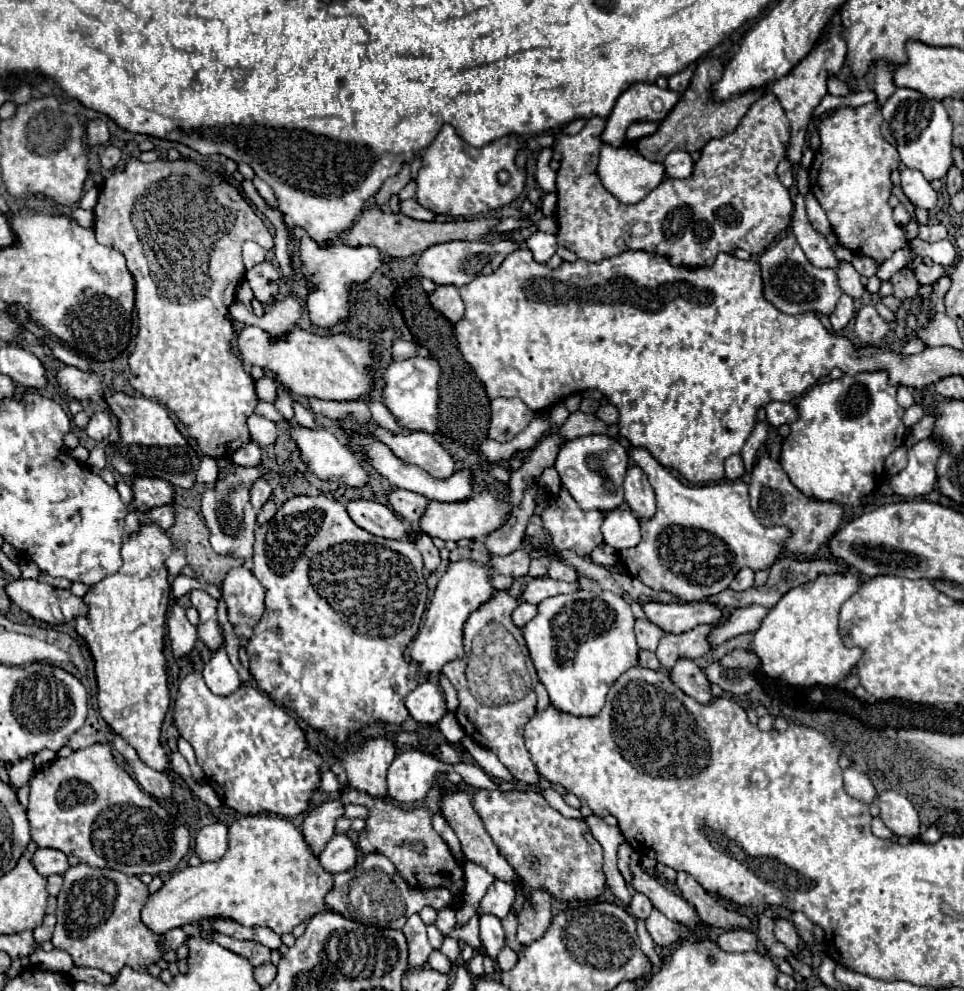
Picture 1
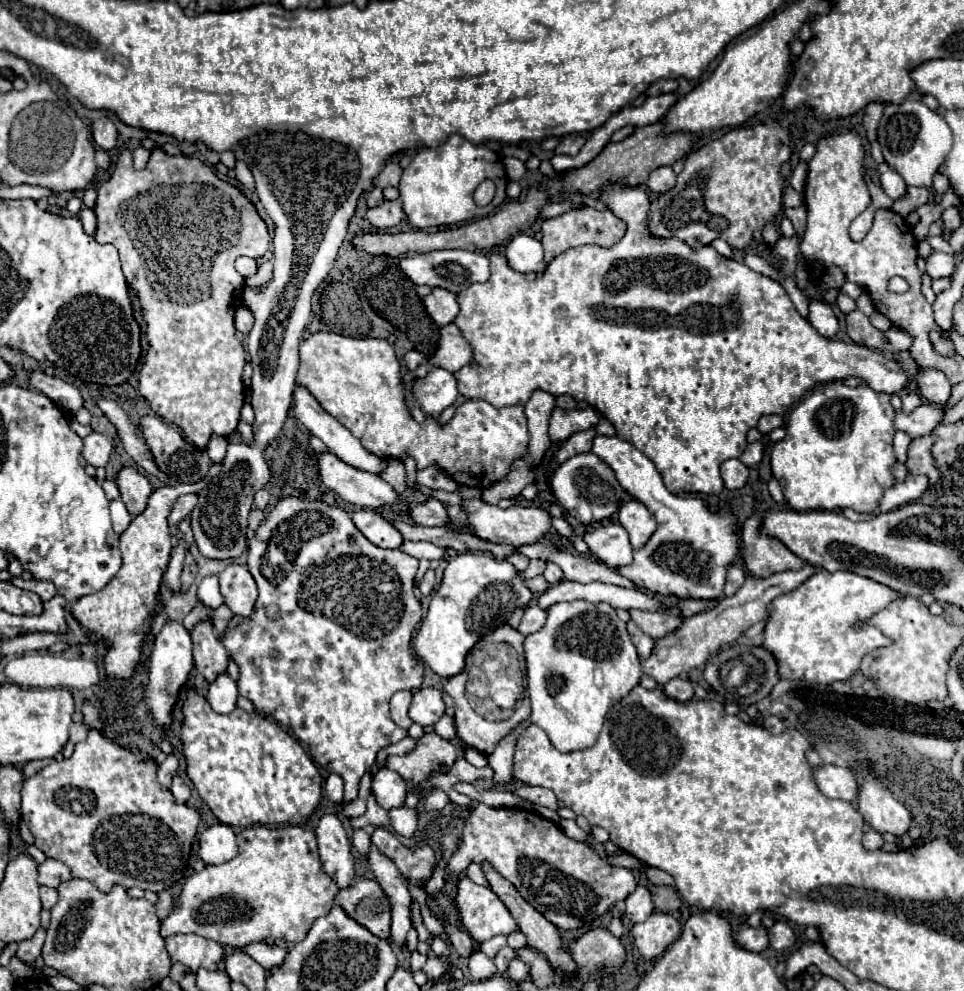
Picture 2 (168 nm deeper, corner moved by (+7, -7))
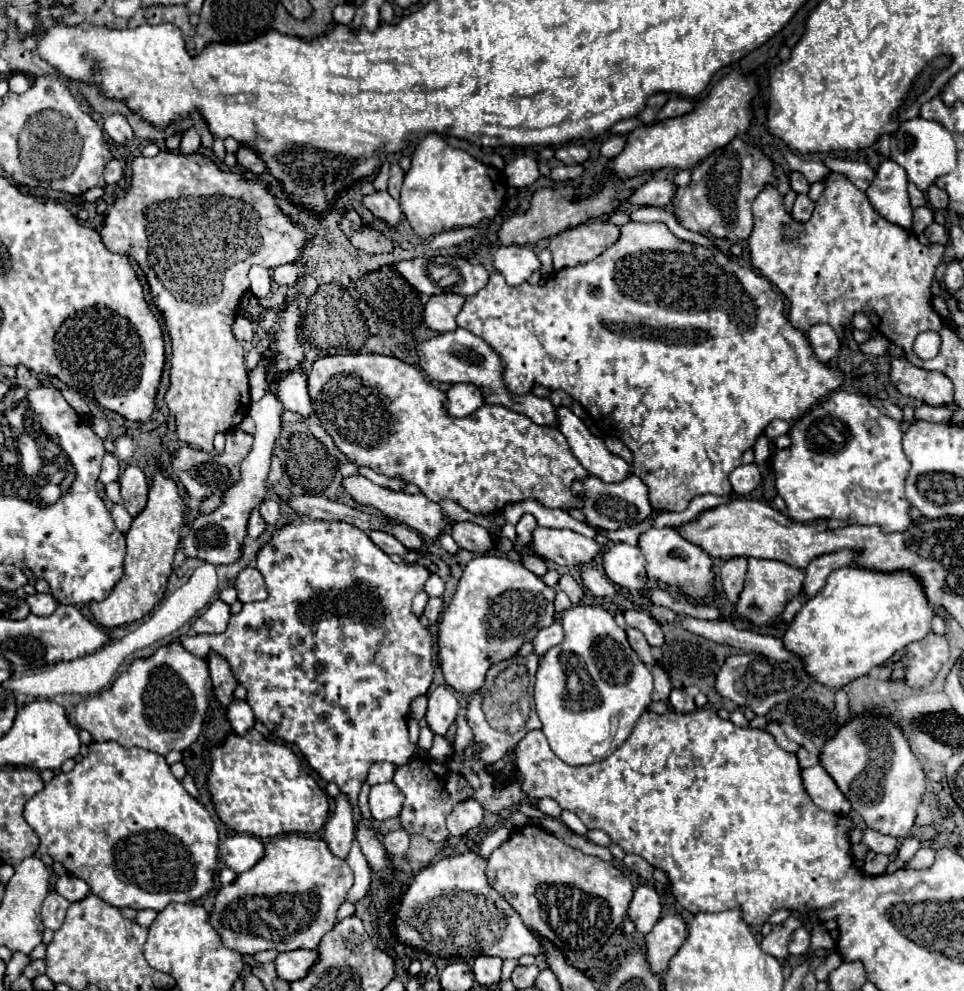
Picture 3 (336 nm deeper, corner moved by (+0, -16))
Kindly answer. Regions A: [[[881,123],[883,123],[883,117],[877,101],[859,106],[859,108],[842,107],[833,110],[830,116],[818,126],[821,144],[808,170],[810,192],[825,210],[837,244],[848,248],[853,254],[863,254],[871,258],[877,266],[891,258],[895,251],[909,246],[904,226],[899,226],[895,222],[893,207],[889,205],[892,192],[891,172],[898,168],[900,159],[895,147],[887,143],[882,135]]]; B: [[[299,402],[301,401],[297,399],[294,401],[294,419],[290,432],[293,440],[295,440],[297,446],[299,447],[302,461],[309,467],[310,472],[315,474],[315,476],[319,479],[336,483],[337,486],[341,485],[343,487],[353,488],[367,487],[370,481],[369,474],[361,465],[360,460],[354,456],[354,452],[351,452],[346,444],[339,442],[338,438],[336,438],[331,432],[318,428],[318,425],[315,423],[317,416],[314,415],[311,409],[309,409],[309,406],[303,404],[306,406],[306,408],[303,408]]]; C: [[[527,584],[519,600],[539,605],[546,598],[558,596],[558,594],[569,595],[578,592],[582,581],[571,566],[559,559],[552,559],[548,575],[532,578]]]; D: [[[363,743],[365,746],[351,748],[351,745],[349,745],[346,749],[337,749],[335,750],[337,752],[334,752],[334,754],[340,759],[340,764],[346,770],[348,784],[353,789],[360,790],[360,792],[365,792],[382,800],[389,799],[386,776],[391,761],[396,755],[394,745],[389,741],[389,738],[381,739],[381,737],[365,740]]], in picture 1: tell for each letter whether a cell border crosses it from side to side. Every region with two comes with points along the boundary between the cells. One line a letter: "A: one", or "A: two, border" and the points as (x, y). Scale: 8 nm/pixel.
A: one
B: two, border (293, 424), (296, 423), (307, 428), (318, 428)
C: two, border (548, 575), (565, 581), (578, 579)
D: one

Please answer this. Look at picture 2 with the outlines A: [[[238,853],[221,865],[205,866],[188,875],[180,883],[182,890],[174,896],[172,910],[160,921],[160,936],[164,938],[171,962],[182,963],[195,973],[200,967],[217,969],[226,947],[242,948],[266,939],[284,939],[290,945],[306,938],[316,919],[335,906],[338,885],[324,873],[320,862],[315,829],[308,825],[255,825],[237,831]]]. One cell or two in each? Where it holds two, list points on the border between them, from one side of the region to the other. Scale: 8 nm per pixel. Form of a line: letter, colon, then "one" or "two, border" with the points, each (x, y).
A: two, border (164, 938), (178, 933), (194, 933), (215, 940), (223, 946)

